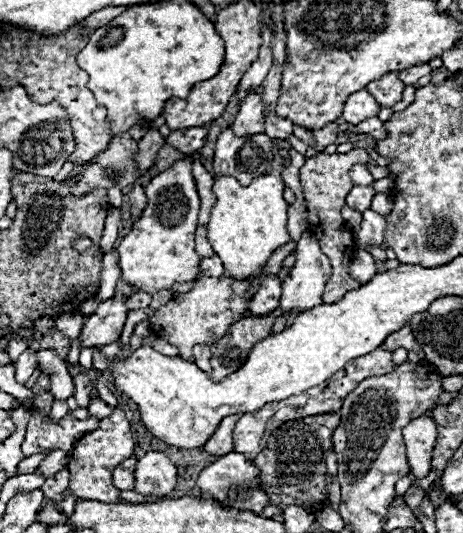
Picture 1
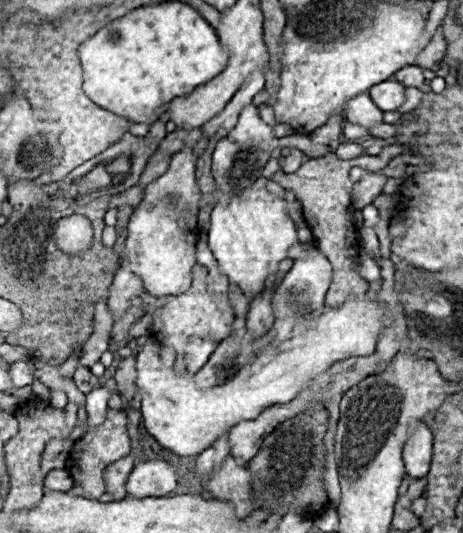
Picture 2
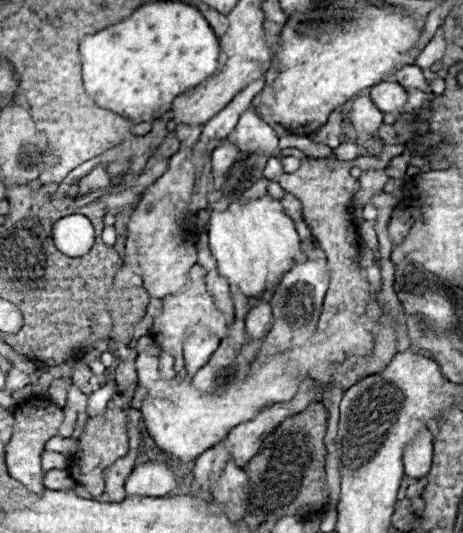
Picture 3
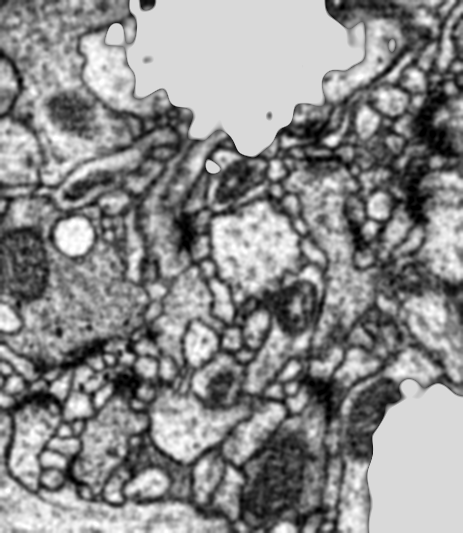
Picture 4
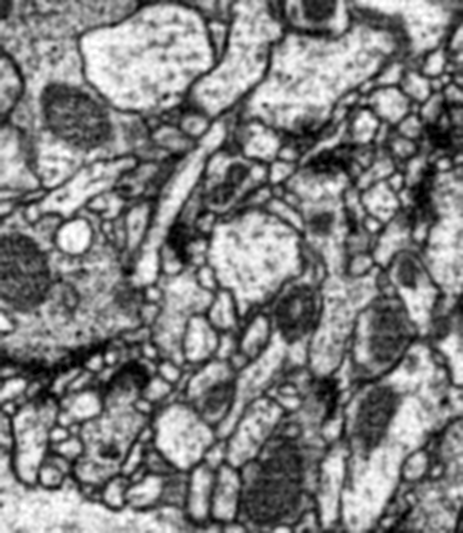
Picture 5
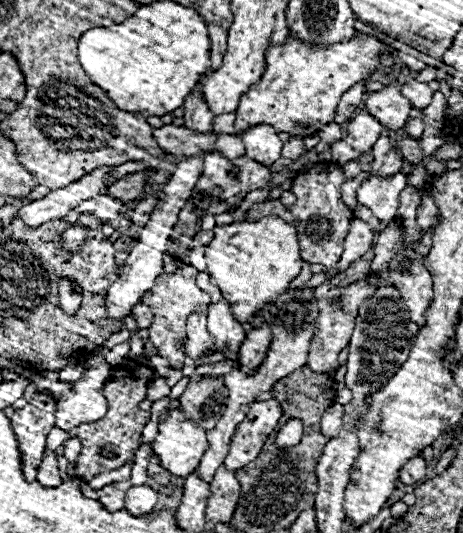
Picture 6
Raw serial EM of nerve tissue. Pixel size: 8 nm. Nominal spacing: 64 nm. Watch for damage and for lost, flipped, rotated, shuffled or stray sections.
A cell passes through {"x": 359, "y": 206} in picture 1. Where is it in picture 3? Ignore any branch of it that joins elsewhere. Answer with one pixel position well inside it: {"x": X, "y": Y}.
{"x": 372, "y": 182}

